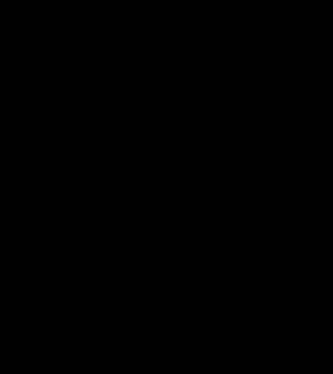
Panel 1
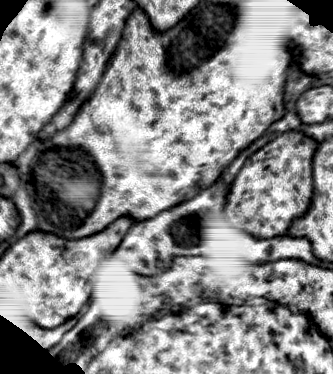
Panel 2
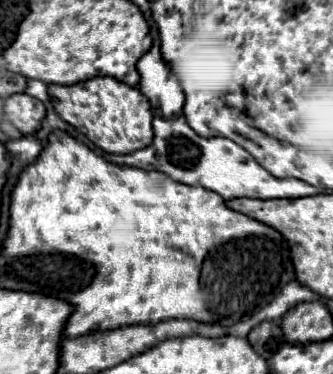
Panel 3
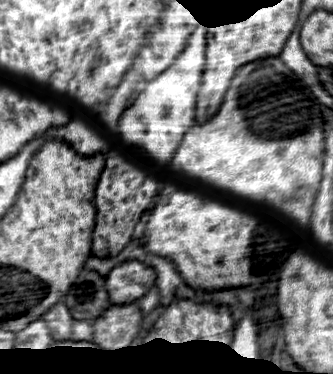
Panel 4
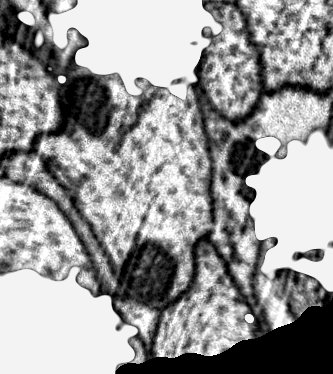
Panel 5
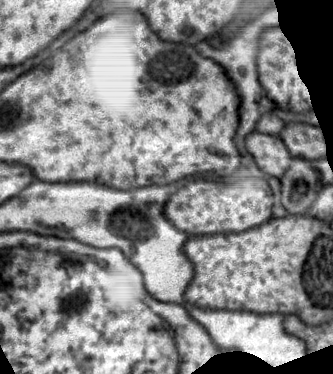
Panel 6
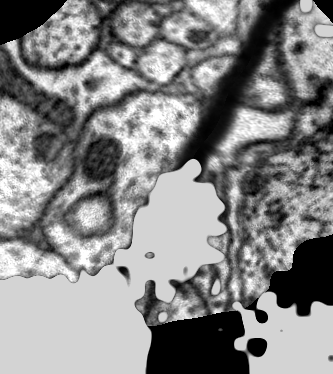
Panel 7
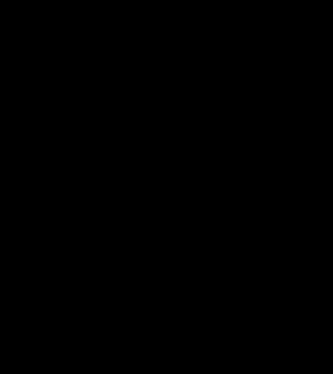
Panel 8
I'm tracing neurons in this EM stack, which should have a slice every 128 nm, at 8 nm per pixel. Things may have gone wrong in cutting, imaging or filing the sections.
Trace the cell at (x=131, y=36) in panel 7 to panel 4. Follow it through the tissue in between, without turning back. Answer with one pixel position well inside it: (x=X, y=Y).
(x=121, y=325)

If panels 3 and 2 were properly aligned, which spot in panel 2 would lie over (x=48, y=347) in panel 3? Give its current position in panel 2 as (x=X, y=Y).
(x=129, y=3)

